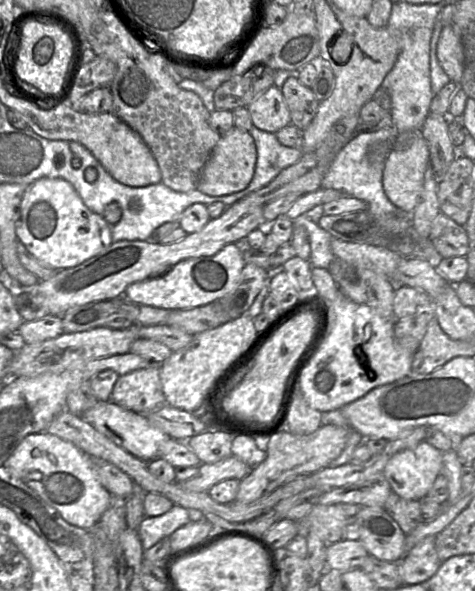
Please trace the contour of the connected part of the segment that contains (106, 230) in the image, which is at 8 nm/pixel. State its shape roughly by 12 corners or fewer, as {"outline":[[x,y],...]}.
{"outline":[[70,182],[26,187],[16,235],[45,266],[80,265],[112,226]]}

